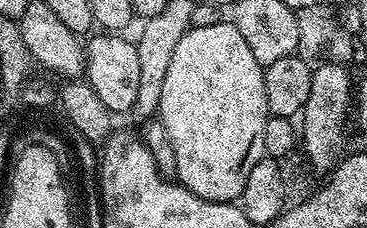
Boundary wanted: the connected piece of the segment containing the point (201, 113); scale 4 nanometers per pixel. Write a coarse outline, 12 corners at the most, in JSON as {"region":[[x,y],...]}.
{"region":[[232,22],[176,42],[176,179],[237,201],[266,155],[264,68]]}

